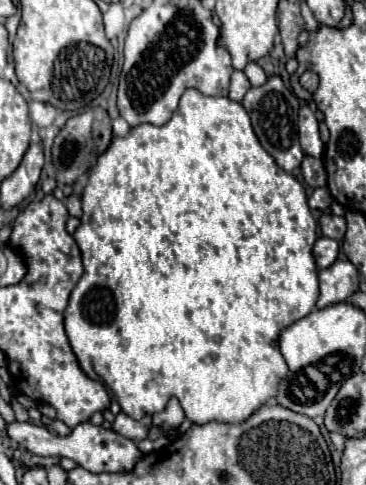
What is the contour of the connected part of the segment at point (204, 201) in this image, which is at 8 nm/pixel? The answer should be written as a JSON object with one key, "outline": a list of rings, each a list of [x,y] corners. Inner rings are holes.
{"outline":[[[187,89],[187,91],[181,95],[181,101],[179,101],[177,111],[173,113],[173,117],[171,117],[163,127],[155,127],[155,125],[147,125],[147,123],[145,123],[145,125],[133,127],[133,129],[129,131],[127,137],[115,137],[115,139],[111,141],[109,149],[97,159],[95,167],[89,171],[89,181],[87,181],[87,187],[85,187],[81,199],[83,199],[83,217],[81,217],[81,225],[79,225],[79,229],[75,231],[73,237],[75,237],[77,245],[79,245],[79,249],[81,249],[85,272],[83,273],[83,277],[79,279],[79,283],[75,285],[75,289],[71,291],[71,299],[69,299],[69,305],[67,305],[67,309],[65,309],[65,333],[67,333],[67,337],[69,337],[71,347],[73,347],[73,353],[75,353],[77,359],[79,359],[81,369],[83,369],[89,377],[91,377],[91,373],[95,373],[97,379],[101,379],[103,385],[109,389],[111,399],[115,399],[115,401],[121,405],[121,409],[123,409],[129,417],[133,417],[133,419],[141,419],[143,415],[155,415],[155,413],[159,413],[159,411],[165,409],[165,405],[167,405],[167,401],[169,401],[171,397],[177,397],[179,403],[181,403],[181,407],[183,407],[183,411],[185,411],[185,417],[187,417],[191,423],[195,423],[195,425],[205,425],[205,423],[209,423],[209,421],[217,421],[217,423],[241,423],[241,421],[245,421],[253,411],[257,411],[261,405],[265,405],[267,401],[271,401],[271,399],[277,395],[277,389],[279,389],[281,379],[283,379],[283,377],[287,375],[287,371],[289,371],[289,367],[287,367],[287,363],[285,363],[285,359],[283,359],[283,355],[281,355],[281,351],[279,351],[279,333],[281,333],[283,329],[287,329],[291,323],[295,323],[297,319],[303,319],[305,315],[309,315],[309,311],[315,309],[315,303],[317,303],[317,299],[319,299],[317,265],[315,265],[315,259],[313,259],[313,253],[311,253],[313,243],[315,243],[315,239],[317,239],[317,223],[315,223],[315,219],[313,219],[313,215],[311,215],[311,209],[309,209],[309,205],[307,205],[307,195],[305,195],[303,185],[301,185],[291,173],[283,171],[283,169],[275,163],[275,159],[261,147],[259,139],[257,139],[255,133],[253,133],[249,115],[247,115],[247,111],[241,107],[241,103],[231,101],[229,97],[207,97],[207,95],[203,95],[201,91],[197,91],[197,89]]]}

